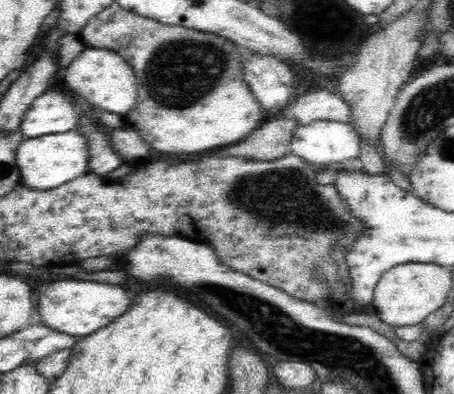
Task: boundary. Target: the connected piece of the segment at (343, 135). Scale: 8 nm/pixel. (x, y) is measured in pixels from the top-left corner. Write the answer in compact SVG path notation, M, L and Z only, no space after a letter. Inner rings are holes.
M317 120L300 125L290 142L291 152L313 165L342 163L360 156L358 132L348 123Z

